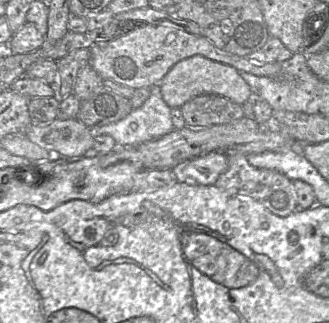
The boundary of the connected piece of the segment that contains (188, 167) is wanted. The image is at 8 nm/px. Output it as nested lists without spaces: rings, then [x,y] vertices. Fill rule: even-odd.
[[[212,151],[192,159],[187,160],[182,165],[177,166],[173,171],[178,174],[178,180],[186,180],[198,185],[215,185],[220,175],[228,167],[228,156],[224,151]]]

